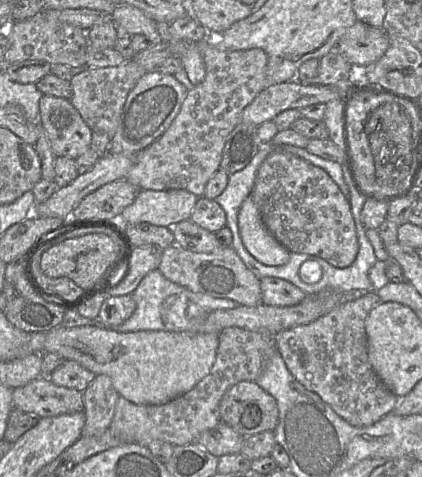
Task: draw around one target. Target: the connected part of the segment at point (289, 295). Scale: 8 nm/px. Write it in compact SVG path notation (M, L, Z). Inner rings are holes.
M264 277L260 280L262 303L274 307L291 307L301 303L308 295L290 282Z

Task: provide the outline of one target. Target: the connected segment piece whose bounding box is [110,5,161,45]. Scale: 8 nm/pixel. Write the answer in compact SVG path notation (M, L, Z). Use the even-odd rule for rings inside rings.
M116 5L110 17L115 23L117 33L144 35L154 45L161 43L157 22L140 9L130 5Z

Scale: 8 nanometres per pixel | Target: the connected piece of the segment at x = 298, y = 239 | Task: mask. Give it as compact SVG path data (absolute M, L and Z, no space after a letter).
M274 152L260 166L251 197L268 231L291 253L316 256L336 268L354 263L359 244L350 203L323 169L289 152Z

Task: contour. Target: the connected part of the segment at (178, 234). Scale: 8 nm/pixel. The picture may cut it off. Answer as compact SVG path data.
M187 219L167 227L173 234L175 243L182 248L197 253L208 253L221 246L215 233L198 226Z

